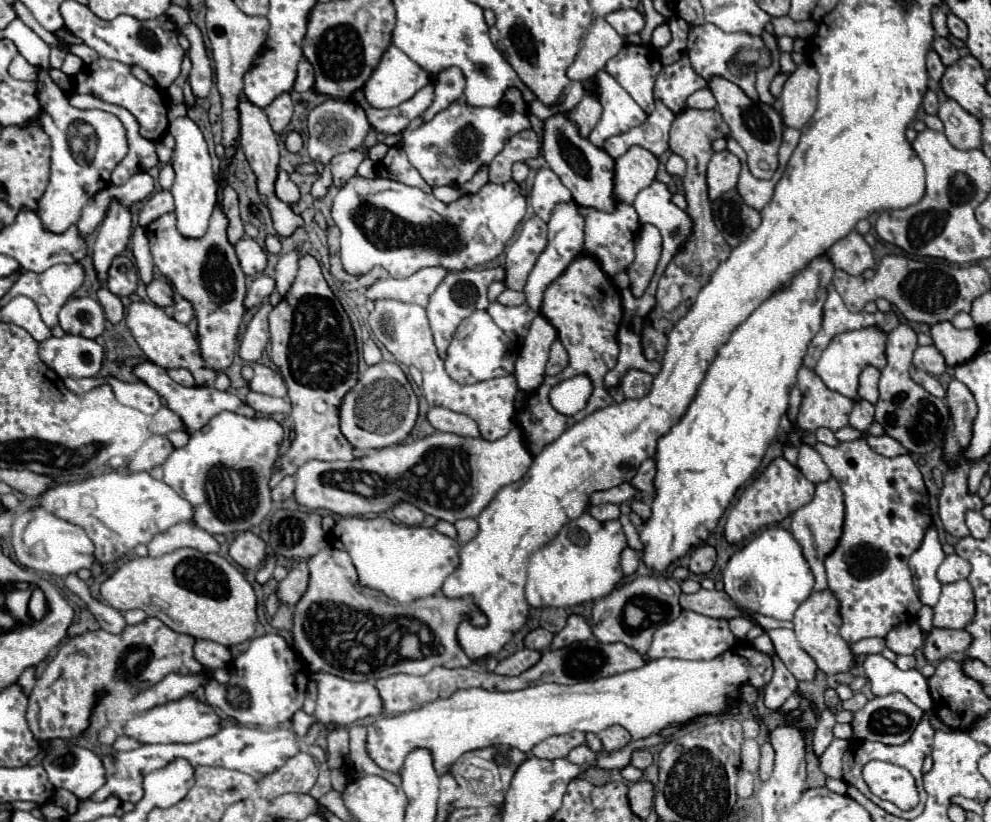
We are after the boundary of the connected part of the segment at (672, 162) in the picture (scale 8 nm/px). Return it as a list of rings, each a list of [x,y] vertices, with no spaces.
[[[671,154],[671,158],[667,160],[667,172],[671,176],[683,176],[685,174],[685,160],[677,154]]]

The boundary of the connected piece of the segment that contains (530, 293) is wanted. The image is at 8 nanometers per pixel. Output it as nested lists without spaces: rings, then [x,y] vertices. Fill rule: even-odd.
[[[559,204],[555,210],[553,210],[553,216],[549,220],[549,244],[545,248],[545,252],[537,258],[537,264],[535,268],[531,270],[529,278],[527,278],[527,284],[525,284],[525,298],[527,298],[527,304],[539,312],[541,310],[541,304],[543,304],[543,294],[547,290],[547,286],[563,274],[563,270],[577,258],[577,254],[581,252],[583,248],[583,226],[585,226],[585,220],[583,216],[579,214],[577,206],[575,204]]]

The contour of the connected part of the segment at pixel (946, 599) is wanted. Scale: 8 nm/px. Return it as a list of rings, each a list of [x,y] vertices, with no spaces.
[[[967,580],[951,582],[941,588],[941,598],[933,608],[933,626],[937,628],[965,628],[975,614],[973,588]]]

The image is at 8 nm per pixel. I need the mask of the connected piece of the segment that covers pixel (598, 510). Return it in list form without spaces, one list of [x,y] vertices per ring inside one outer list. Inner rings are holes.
[[[603,504],[603,506],[589,506],[589,514],[597,520],[613,520],[619,518],[619,506],[617,504]]]

